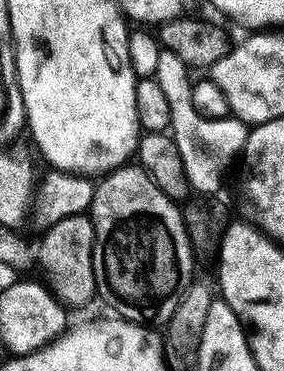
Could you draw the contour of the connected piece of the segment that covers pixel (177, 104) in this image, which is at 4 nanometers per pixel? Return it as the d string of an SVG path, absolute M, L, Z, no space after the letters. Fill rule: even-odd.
M162 49L153 77L167 96L168 107L171 108L170 134L174 138L177 150L180 151L181 162L184 163L191 190L200 195L219 192L224 173L236 155L239 156L245 150L249 126L233 115L228 117L200 115L192 107L193 80L190 68L172 51Z

